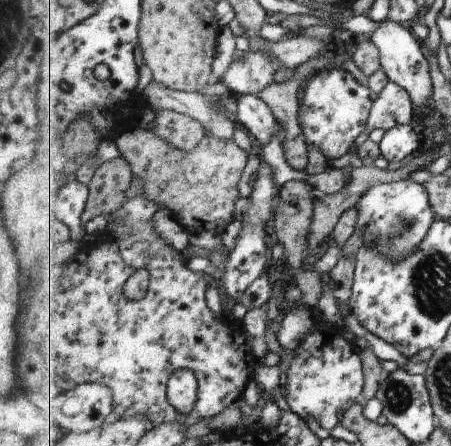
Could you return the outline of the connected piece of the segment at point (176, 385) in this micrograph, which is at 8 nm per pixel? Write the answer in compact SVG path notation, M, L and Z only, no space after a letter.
M185 368L175 372L167 384L167 393L170 404L178 409L181 414L191 414L197 402L197 378L193 370Z

